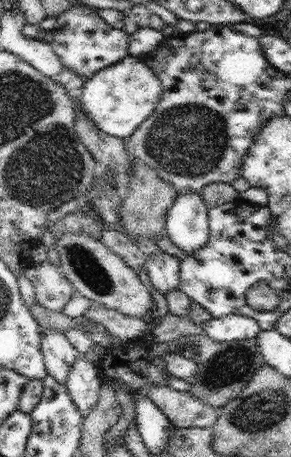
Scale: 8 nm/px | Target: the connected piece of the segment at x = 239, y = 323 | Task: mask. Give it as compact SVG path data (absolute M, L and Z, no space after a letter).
M230 314L211 318L201 324L203 333L216 342L245 340L257 337L262 329L252 317Z

